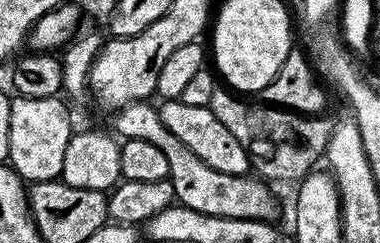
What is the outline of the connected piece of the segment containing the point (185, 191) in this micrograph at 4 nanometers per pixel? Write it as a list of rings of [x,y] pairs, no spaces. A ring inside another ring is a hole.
[[[150,102],[131,103],[125,108],[114,112],[116,136],[123,139],[140,139],[150,141],[157,145],[161,153],[169,161],[169,173],[167,180],[173,185],[175,203],[180,207],[197,209],[197,213],[209,213],[213,217],[237,217],[238,219],[262,219],[264,221],[274,220],[279,211],[279,203],[275,195],[270,191],[268,184],[262,178],[254,174],[230,175],[213,169],[213,165],[205,165],[185,141],[177,141],[169,129],[161,121],[158,110]]]

